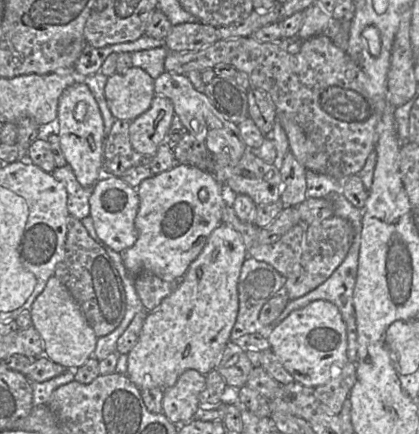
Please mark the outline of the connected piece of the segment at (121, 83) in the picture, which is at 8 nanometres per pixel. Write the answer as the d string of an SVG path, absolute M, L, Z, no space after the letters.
M132 67L125 73L115 73L108 77L104 94L113 117L121 121L131 122L150 108L155 96L154 80L143 69Z

